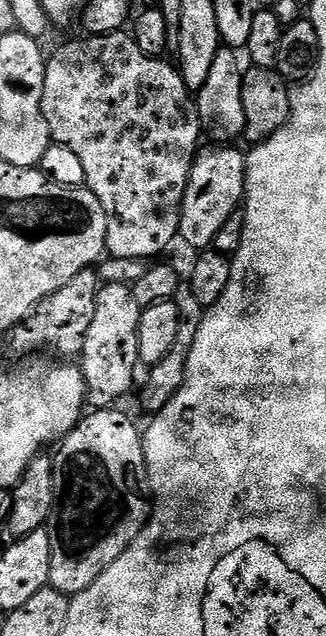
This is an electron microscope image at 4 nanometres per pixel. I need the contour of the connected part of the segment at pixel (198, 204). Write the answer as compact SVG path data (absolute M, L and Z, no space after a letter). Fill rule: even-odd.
M216 144L213 150L201 149L196 156L196 162L190 172L190 180L186 184L186 196L182 200L182 212L180 213L179 237L184 238L188 246L193 246L193 251L203 252L215 243L218 232L226 220L236 210L241 209L244 200L244 164L246 161L243 153L239 154L232 144Z

